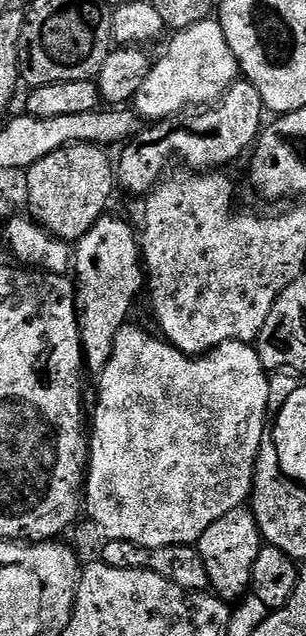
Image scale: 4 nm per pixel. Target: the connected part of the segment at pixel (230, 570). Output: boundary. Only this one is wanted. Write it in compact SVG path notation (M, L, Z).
M250 506L233 509L225 513L225 517L213 521L213 525L205 529L197 544L197 549L205 561L205 569L209 569L210 590L224 601L244 598L250 592L251 574L257 565L257 555L264 546L255 512Z

